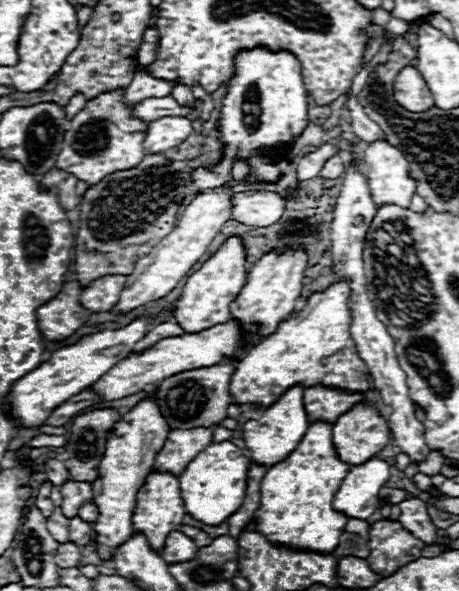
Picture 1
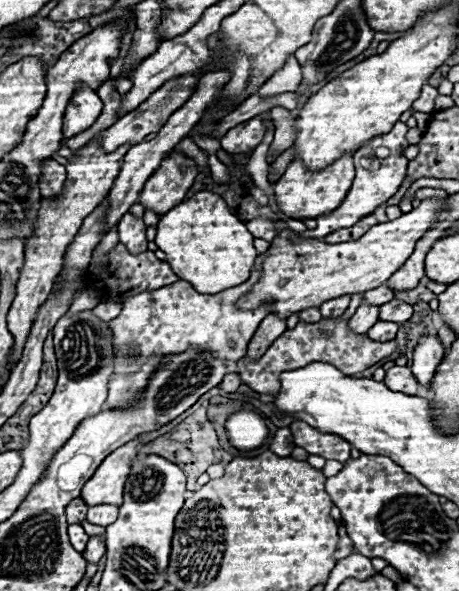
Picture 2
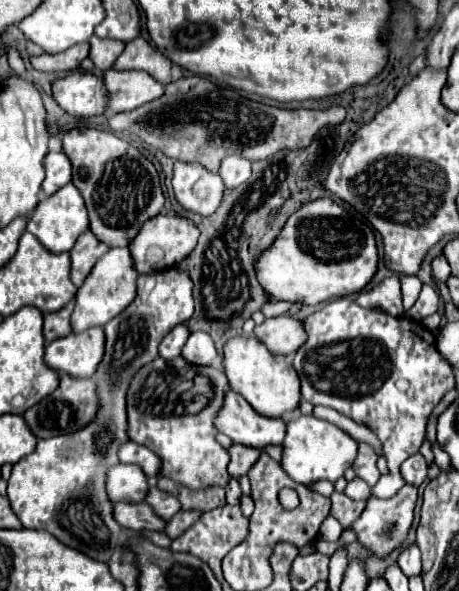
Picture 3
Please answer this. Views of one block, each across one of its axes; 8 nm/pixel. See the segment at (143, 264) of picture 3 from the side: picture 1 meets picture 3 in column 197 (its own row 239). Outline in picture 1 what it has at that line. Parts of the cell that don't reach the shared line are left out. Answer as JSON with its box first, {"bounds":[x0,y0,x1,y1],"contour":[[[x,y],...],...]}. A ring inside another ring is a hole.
{"bounds":[176,236,246,334],"contour":[[[238,236],[228,238],[218,252],[204,262],[204,266],[194,272],[184,290],[182,296],[178,298],[178,306],[176,306],[176,322],[188,332],[194,334],[198,330],[222,324],[226,320],[230,320],[230,304],[232,300],[238,296],[238,292],[242,290],[242,286],[246,284],[246,248],[244,242]]]}

